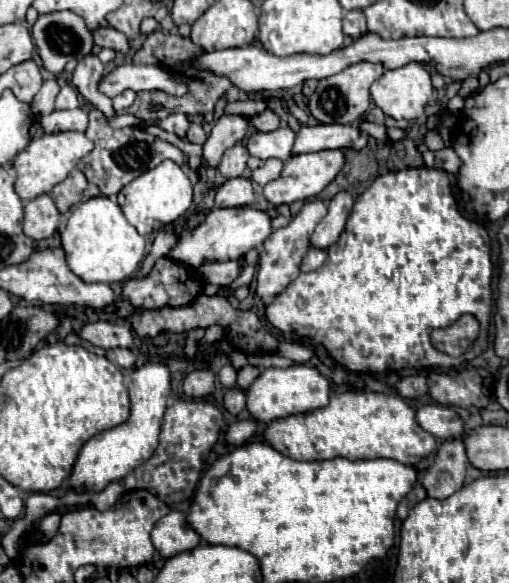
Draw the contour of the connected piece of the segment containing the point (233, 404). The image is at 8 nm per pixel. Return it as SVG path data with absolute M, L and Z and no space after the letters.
M239 388L227 390L225 396L223 396L223 406L225 406L225 410L227 410L229 414L237 416L237 414L245 408L245 392L239 390Z

